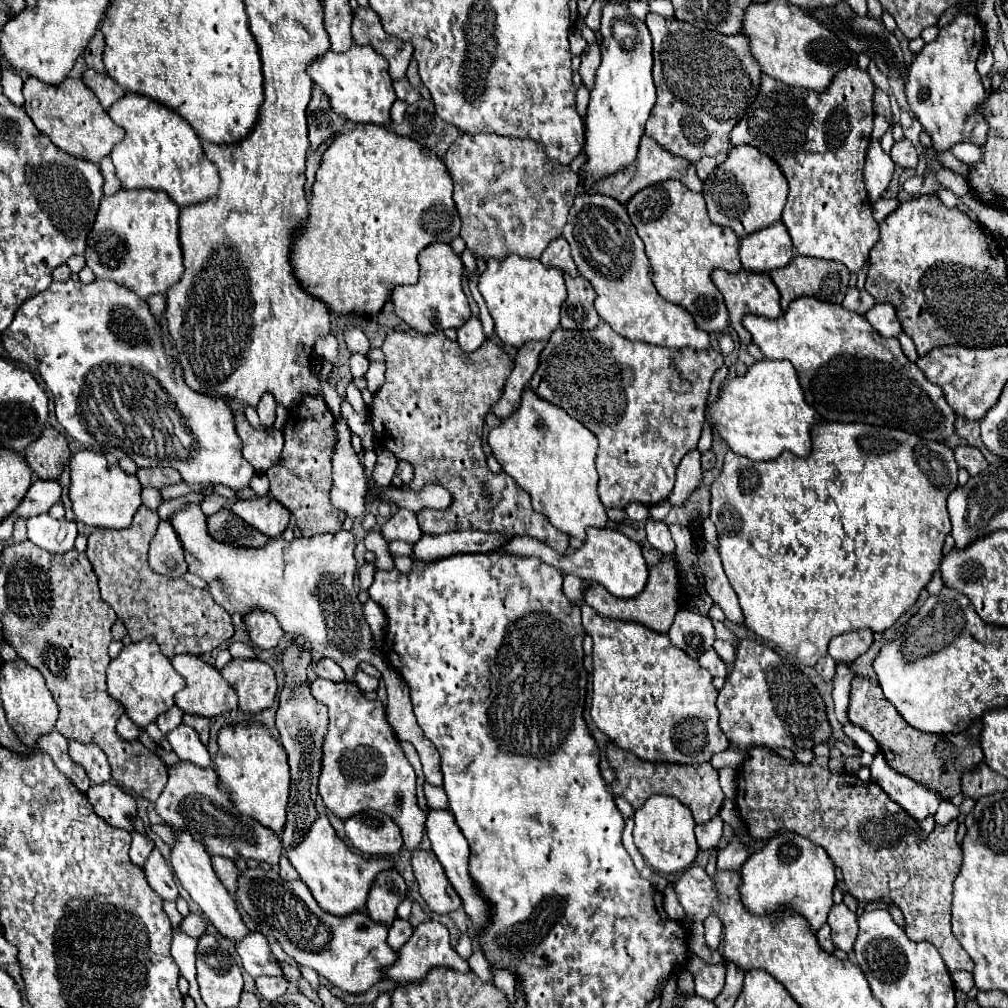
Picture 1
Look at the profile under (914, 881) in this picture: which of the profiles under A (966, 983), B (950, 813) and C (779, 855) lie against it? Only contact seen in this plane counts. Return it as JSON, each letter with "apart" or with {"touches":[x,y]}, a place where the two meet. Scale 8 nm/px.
{"A":{"touches":[962,970]},"B":{"touches":[946,823]},"C":{"touches":[816,844]}}

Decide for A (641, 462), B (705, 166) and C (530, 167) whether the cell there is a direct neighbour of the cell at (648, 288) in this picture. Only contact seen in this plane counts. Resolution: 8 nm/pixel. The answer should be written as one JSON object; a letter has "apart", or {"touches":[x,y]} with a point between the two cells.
{"A":{"touches":[650,342]},"B":"apart","C":{"touches":[568,212]}}

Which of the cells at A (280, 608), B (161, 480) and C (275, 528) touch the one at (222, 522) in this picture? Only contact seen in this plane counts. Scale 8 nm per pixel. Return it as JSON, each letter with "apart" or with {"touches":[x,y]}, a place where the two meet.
{"A":{"touches":[230,543]},"B":"apart","C":{"touches":[248,523]}}

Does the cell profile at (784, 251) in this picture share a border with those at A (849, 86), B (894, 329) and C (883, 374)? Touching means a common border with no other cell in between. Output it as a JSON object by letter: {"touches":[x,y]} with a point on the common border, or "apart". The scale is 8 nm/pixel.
{"A":{"touches":[789,235]},"B":"apart","C":"apart"}

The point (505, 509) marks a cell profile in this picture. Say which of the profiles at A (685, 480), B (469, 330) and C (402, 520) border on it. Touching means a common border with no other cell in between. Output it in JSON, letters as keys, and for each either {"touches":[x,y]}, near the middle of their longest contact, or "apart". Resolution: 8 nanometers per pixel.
{"A":"apart","B":{"touches":[468,352]},"C":{"touches":[418,523]}}

